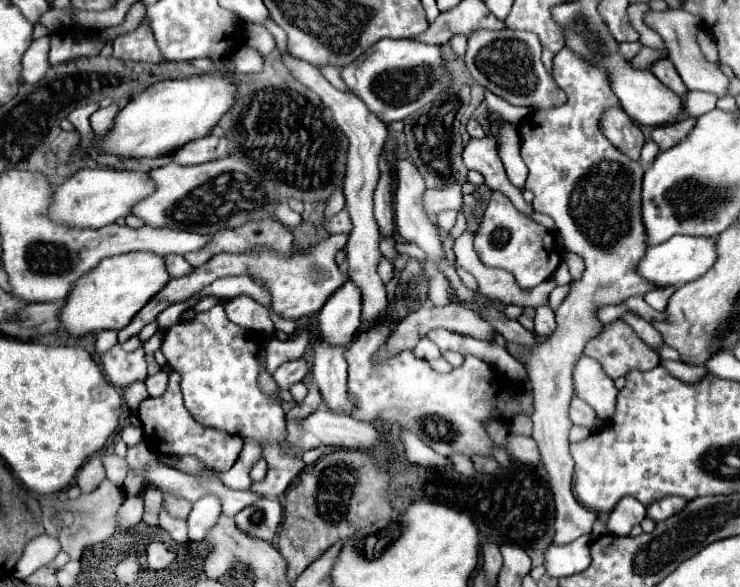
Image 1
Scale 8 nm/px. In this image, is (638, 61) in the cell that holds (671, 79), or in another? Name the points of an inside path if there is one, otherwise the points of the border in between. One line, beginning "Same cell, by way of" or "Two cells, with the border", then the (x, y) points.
Two cells, with the border (649, 69), (653, 62), (656, 62), (660, 59), (664, 59), (666, 57)

